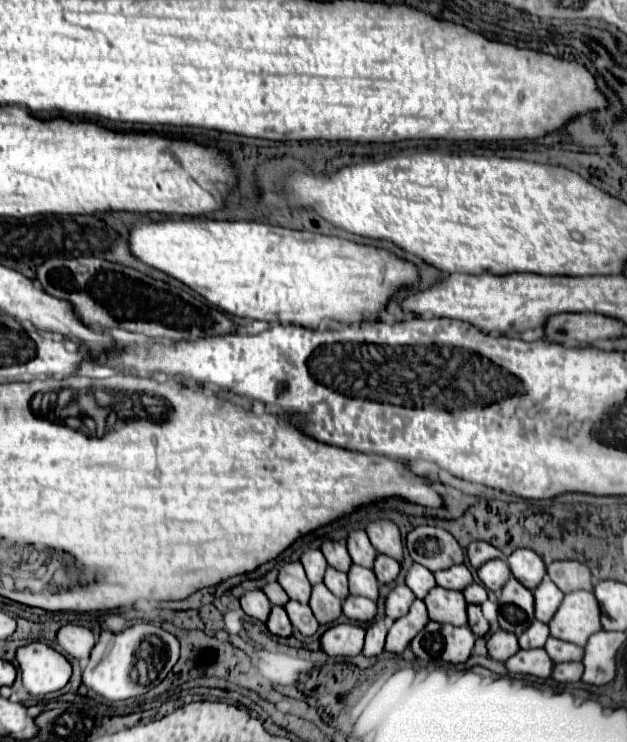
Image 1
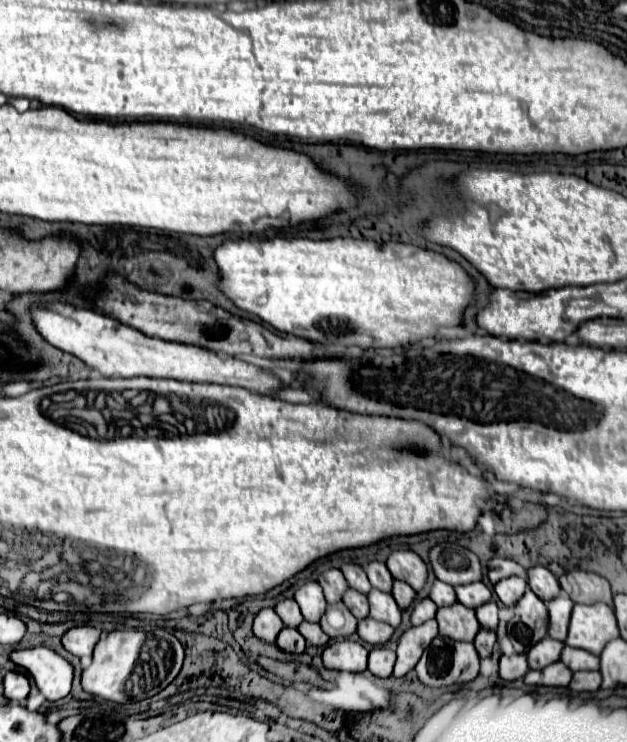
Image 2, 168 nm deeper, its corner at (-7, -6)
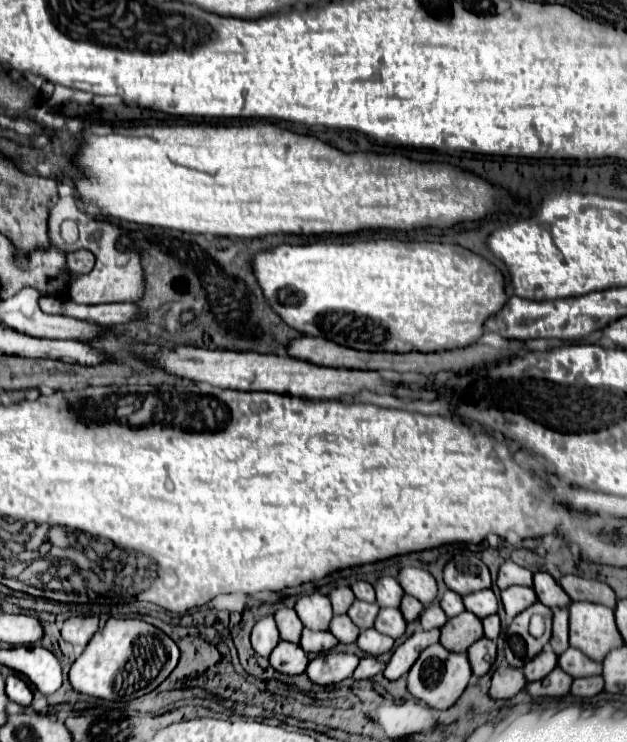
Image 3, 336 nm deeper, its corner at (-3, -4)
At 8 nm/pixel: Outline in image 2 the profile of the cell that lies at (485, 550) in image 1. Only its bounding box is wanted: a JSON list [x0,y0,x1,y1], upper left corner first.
[488,557,526,585]

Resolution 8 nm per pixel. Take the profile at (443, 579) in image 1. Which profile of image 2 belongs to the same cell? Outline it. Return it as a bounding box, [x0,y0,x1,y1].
[456,583,492,609]

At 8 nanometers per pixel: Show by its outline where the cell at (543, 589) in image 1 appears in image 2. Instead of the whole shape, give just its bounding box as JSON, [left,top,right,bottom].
[546,591,572,641]

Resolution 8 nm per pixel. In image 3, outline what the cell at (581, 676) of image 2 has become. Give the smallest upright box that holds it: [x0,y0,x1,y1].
[570,675,604,697]

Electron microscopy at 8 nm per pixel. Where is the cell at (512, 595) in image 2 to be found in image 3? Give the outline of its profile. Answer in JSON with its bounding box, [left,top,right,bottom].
[500,585,536,617]

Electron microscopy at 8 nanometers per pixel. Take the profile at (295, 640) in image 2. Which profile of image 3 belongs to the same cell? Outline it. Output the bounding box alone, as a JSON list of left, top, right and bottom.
[270,641,308,675]

